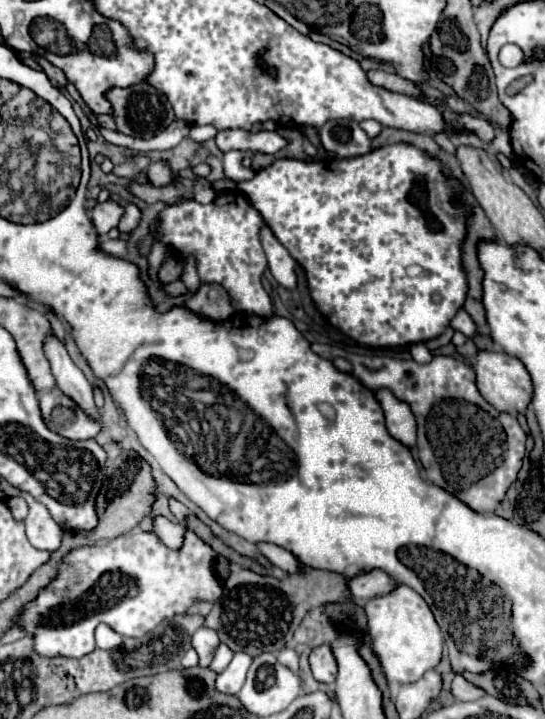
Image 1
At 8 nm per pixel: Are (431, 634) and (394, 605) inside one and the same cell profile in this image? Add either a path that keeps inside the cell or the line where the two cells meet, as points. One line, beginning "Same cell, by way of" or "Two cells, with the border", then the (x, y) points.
Same cell, by way of (415, 631)

